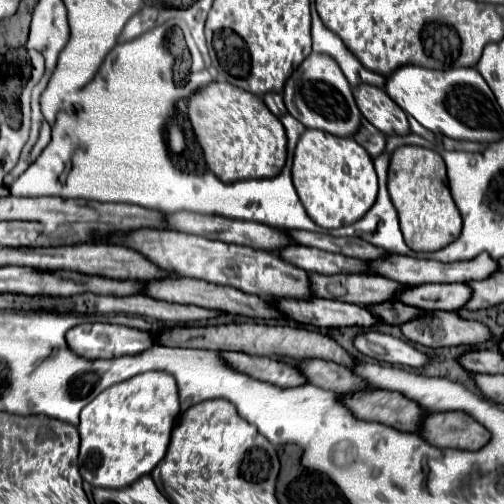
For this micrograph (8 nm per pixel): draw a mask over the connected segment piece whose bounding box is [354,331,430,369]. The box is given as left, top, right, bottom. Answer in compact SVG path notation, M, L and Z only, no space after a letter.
M364 331L354 341L356 349L380 363L390 365L402 365L402 367L414 367L420 369L430 363L430 357L422 351L414 349L410 343L396 339L392 335L384 335L378 331Z

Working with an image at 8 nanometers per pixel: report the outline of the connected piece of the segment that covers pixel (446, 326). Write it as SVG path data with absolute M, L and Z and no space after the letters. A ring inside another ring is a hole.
M430 311L416 321L400 325L404 337L424 347L450 347L450 345L480 345L492 339L492 331L478 323L460 319L458 313Z

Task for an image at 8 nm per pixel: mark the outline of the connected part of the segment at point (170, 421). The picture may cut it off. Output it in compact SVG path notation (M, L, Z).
M148 371L102 391L80 415L80 475L94 487L122 489L138 481L164 459L172 429L180 415L176 379L164 371Z

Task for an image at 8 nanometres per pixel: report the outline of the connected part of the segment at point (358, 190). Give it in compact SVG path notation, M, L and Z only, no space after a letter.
M306 129L306 133L300 137L296 145L292 179L294 179L294 187L298 191L298 197L306 213L316 225L324 229L338 229L342 225L350 225L358 221L374 205L376 195L378 195L378 177L374 171L372 157L366 153L366 149L360 147L352 137L336 137L326 131L316 131L316 129Z

